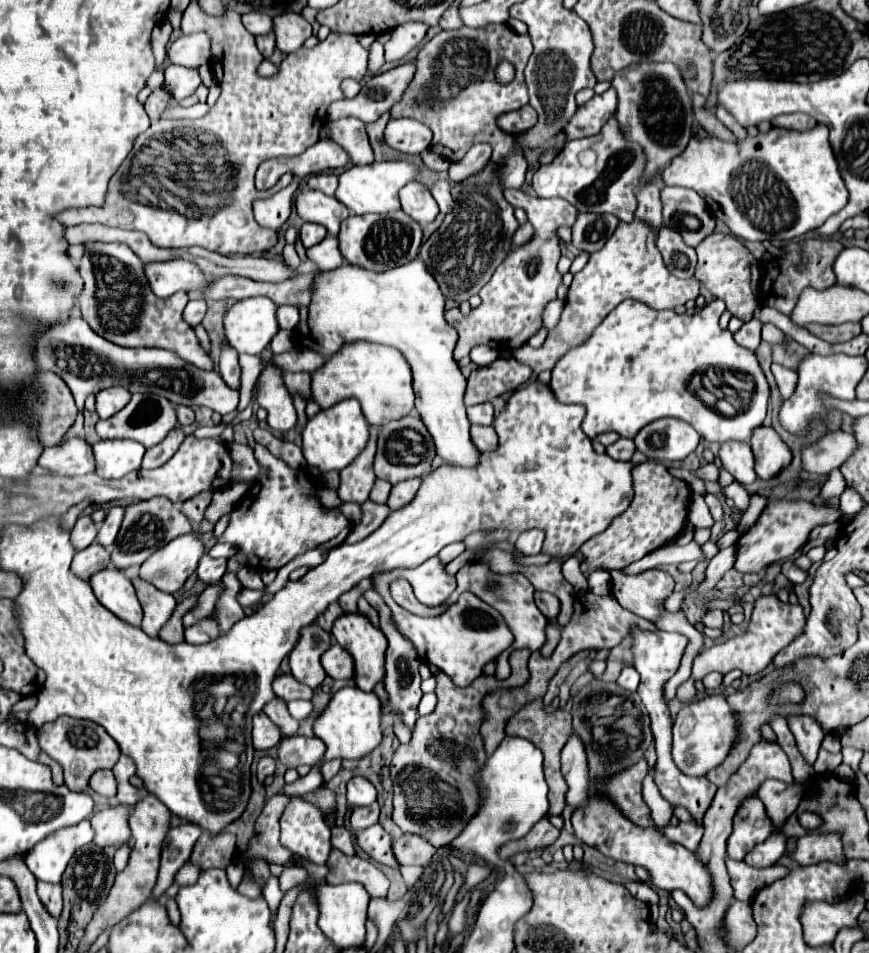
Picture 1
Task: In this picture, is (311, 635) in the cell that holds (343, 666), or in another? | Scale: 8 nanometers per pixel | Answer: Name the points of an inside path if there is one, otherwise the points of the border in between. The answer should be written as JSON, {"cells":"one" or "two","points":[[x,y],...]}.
{"cells":"two","points":[[327,676],[321,663],[321,657],[334,642]]}

